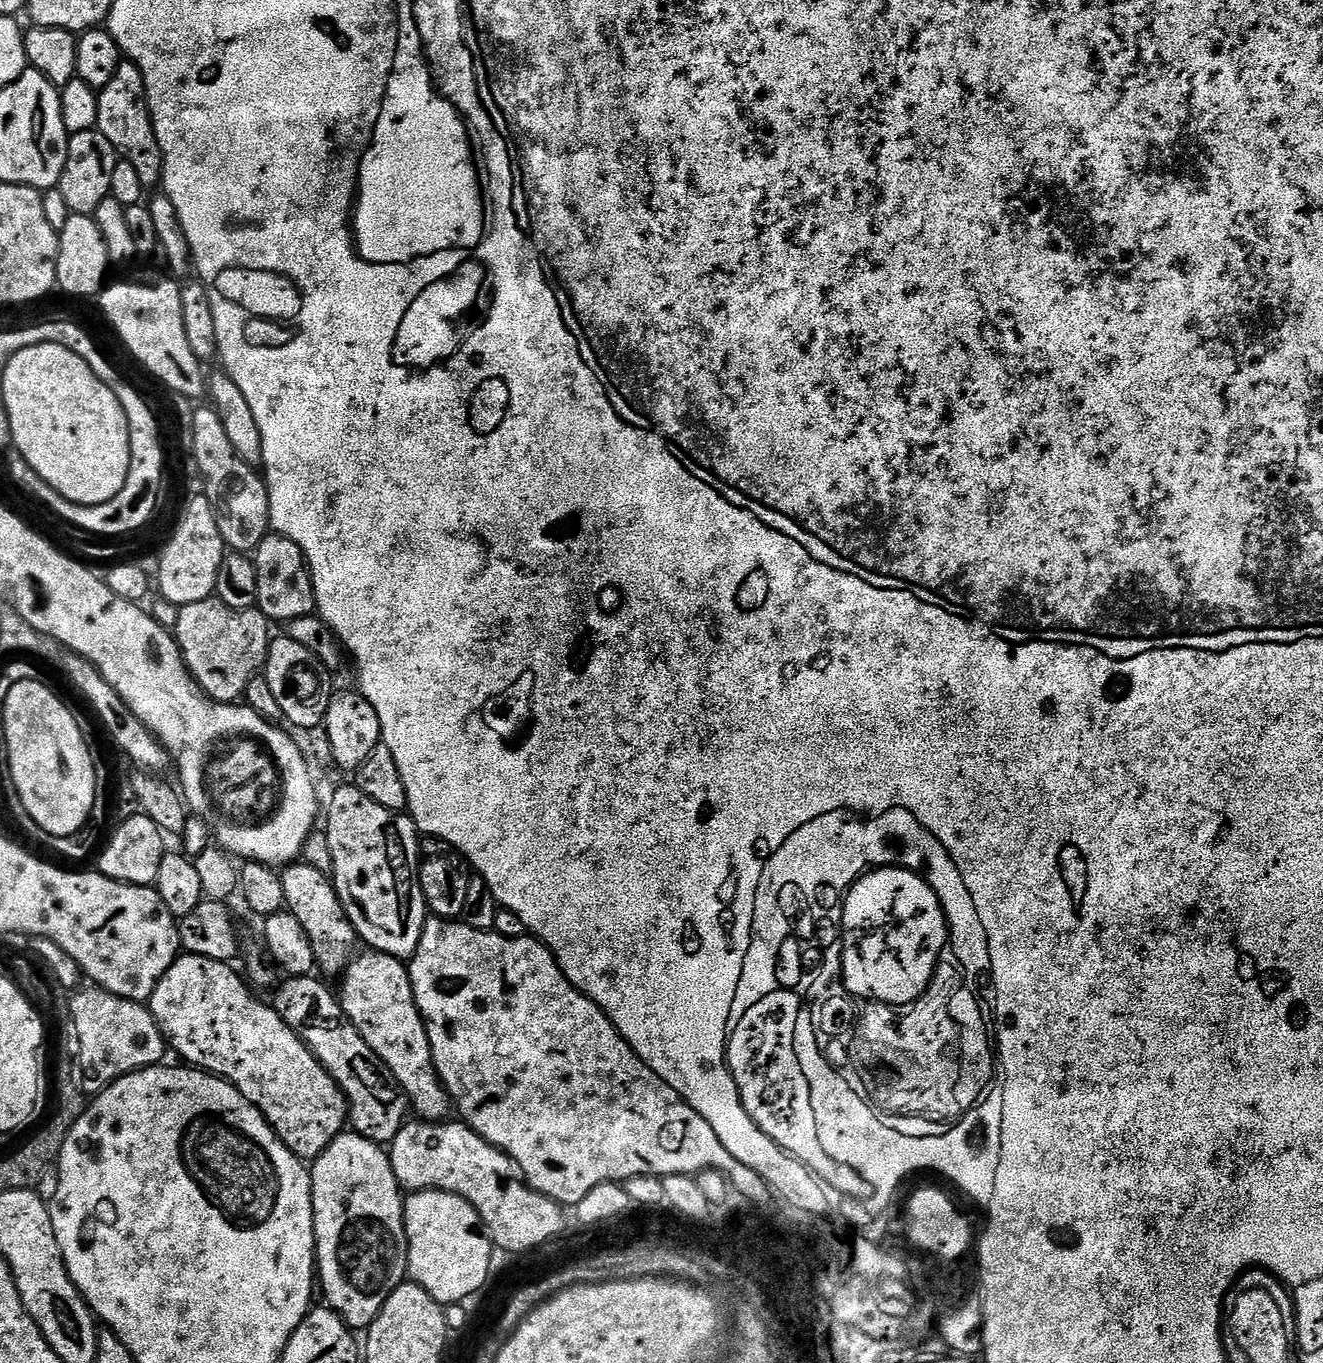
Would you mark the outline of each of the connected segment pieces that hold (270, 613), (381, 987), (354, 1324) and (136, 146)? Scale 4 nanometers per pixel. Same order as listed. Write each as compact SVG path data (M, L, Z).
M275 534L265 536L263 542L256 547L254 563L258 574L256 604L269 621L287 622L316 612L316 595L308 563L303 550L290 542L290 538Z
M364 950L344 969L340 982L338 999L342 1010L358 1034L362 1034L366 1046L370 1046L370 1050L382 1058L390 1074L394 1074L408 1097L411 1111L415 1115L417 1112L420 1115L417 1117L424 1122L447 1121L448 1111L451 1113L454 1105L432 1064L428 1026L416 1005L408 964L398 956Z
M345 1130L326 1146L326 1150L311 1165L312 1173L312 1209L314 1210L314 1234L316 1235L316 1266L318 1269L318 1284L324 1287L324 1296L327 1307L338 1313L353 1330L366 1330L378 1318L386 1298L394 1294L399 1284L405 1283L408 1276L408 1239L406 1238L406 1226L404 1225L405 1193L402 1191L398 1178L394 1178L392 1169L392 1157L381 1145L375 1144L365 1136L359 1136L355 1130Z
M122 60L113 78L97 93L98 122L97 131L115 148L119 159L129 162L137 173L139 181L146 190L152 190L161 183L164 172L164 159L157 135L154 134L152 116L149 114L145 98L145 82L135 63Z

